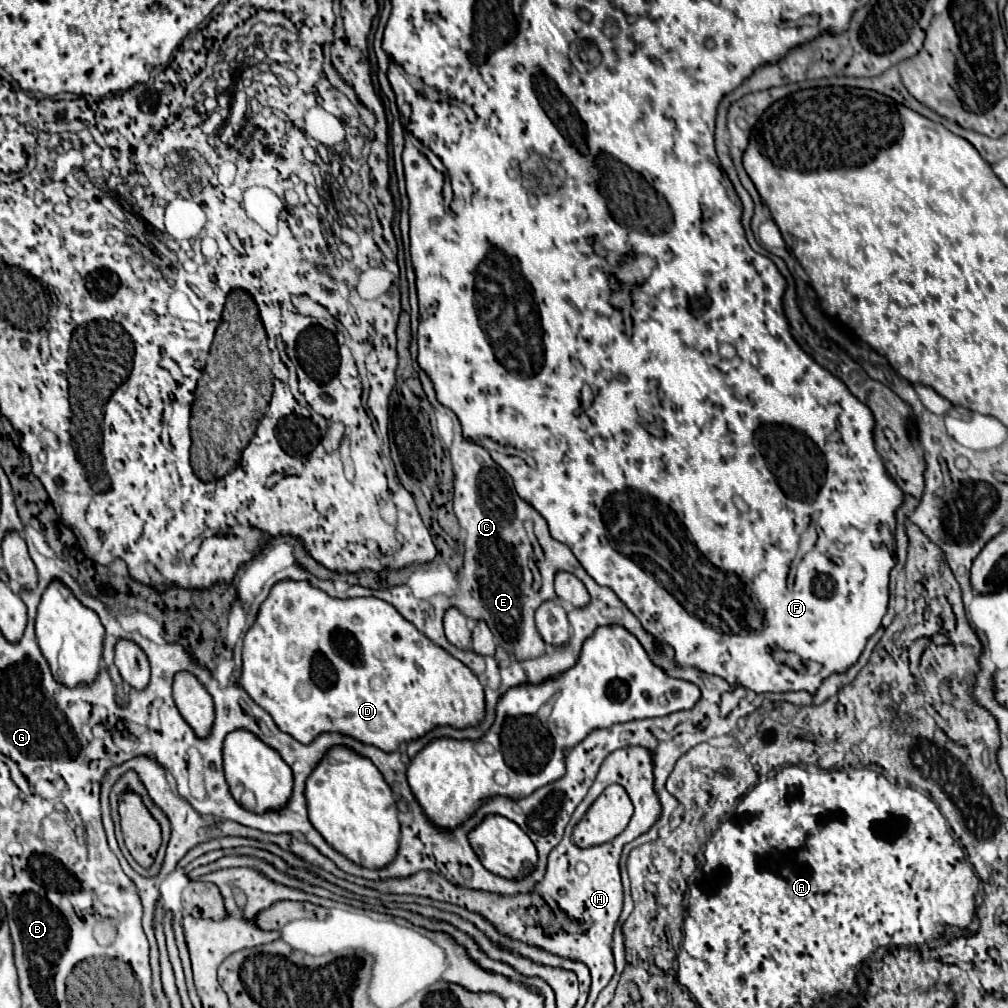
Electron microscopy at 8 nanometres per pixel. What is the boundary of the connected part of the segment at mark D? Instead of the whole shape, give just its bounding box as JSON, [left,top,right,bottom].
[240,582,486,752]

